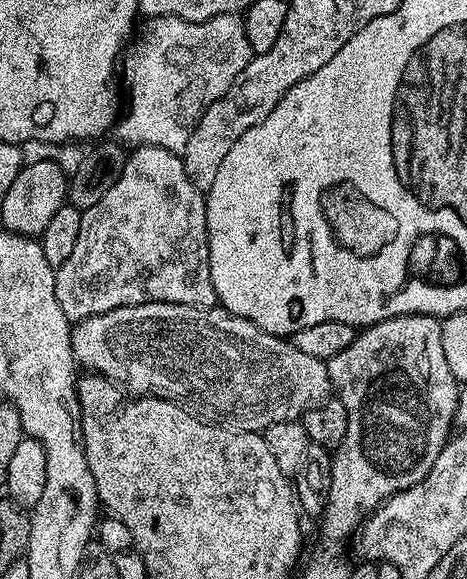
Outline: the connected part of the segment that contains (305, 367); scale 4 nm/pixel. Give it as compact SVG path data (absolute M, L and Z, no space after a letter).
M161 301L118 307L75 322L72 353L77 366L108 378L133 398L161 397L187 407L211 424L225 425L239 433L260 433L274 423L303 418L307 409L324 404L333 392L325 362L306 355L306 351L298 351L291 340L270 335L223 307L199 309Z

